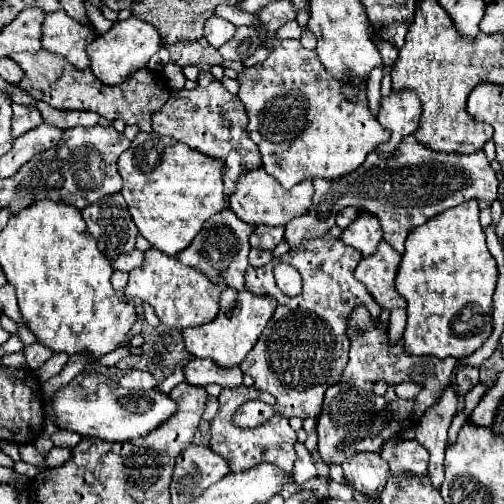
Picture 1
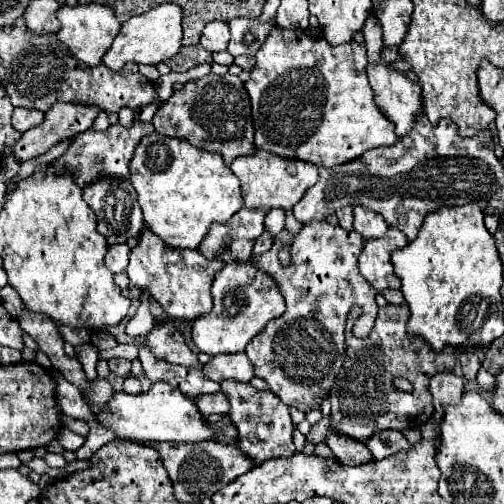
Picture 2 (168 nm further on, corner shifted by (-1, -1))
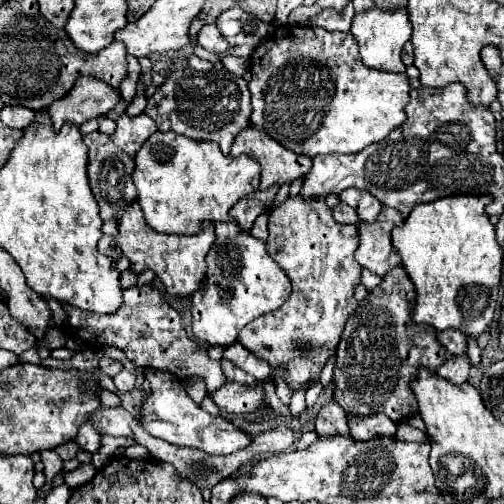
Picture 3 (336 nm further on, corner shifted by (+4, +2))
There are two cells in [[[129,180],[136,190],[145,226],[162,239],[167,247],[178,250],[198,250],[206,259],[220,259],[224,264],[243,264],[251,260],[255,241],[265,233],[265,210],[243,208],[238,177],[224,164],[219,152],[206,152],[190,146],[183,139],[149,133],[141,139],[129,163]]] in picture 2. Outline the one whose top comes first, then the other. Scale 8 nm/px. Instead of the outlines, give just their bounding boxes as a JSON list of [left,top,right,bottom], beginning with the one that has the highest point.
[[129,132,243,250],[198,209,265,264]]

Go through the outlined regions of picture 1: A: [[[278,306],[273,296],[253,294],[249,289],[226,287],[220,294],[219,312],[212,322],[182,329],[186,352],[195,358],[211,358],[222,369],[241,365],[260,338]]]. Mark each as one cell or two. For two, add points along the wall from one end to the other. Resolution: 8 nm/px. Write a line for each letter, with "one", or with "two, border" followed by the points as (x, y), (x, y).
A: one

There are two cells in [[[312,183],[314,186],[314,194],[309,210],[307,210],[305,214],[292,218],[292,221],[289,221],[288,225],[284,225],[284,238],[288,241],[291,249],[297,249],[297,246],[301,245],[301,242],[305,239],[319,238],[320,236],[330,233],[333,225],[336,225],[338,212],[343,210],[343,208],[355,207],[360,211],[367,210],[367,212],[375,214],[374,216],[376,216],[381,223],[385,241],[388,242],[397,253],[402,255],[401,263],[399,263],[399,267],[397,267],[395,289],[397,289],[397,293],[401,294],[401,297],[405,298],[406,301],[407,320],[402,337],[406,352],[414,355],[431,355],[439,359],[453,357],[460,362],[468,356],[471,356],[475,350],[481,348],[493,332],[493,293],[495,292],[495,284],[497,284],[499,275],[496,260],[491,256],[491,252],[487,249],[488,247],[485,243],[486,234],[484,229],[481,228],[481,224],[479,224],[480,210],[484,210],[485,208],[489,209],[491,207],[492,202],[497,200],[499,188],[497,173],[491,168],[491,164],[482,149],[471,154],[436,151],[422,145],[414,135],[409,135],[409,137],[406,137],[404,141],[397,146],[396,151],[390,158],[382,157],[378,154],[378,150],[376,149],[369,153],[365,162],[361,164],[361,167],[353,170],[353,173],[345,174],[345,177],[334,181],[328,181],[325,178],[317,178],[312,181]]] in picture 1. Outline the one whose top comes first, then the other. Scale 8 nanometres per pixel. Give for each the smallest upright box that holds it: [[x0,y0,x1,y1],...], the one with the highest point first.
[[284,135,499,255],[395,199,499,362]]

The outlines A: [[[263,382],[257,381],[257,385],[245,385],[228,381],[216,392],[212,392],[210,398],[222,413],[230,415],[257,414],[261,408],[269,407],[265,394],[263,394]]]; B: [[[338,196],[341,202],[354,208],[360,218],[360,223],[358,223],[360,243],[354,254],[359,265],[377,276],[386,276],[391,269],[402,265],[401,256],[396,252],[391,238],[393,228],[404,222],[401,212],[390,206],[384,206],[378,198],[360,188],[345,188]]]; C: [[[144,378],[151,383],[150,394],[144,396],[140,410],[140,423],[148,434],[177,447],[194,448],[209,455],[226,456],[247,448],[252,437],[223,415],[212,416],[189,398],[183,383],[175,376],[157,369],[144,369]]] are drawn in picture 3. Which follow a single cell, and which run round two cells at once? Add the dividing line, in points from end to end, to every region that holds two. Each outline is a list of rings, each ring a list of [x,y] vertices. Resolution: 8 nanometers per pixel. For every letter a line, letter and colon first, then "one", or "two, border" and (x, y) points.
A: one
B: two, border (383, 205), (378, 212), (378, 216), (373, 221), (360, 222)
C: one

